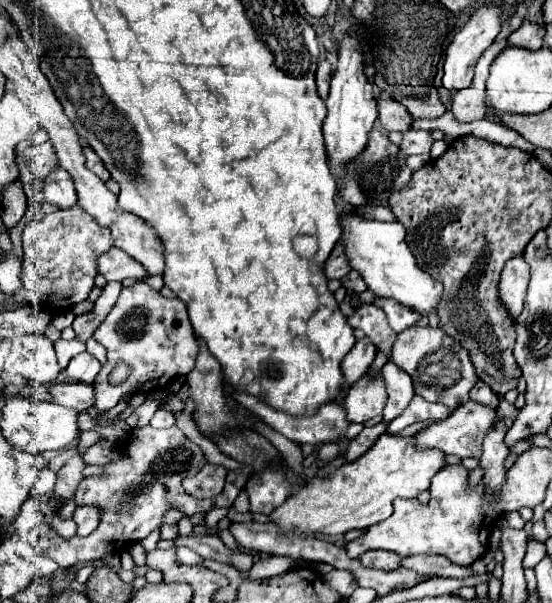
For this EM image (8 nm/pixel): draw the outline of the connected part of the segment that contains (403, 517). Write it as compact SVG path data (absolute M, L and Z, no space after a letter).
M444 466L434 478L430 486L430 502L422 506L414 500L394 500L394 514L384 522L378 522L366 532L346 544L346 552L350 558L360 558L368 550L390 550L400 556L414 554L442 554L450 558L454 564L470 566L488 550L490 530L494 526L496 514L482 498L482 484L474 490L466 486L468 470L458 466Z

